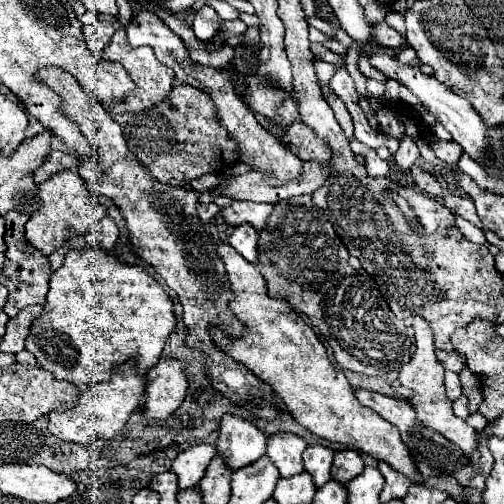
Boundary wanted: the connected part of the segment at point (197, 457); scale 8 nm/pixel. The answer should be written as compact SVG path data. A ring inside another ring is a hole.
M198 444L192 446L176 456L172 462L172 472L178 476L178 490L196 488L198 480L204 476L210 460L216 456L214 446L210 444Z

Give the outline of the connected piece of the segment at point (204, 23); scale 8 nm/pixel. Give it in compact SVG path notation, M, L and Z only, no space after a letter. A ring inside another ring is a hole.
M202 6L202 8L196 12L196 16L194 16L192 30L194 30L196 38L204 42L204 40L212 38L212 36L220 30L222 24L224 24L224 20L216 14L214 8L210 8L210 6Z

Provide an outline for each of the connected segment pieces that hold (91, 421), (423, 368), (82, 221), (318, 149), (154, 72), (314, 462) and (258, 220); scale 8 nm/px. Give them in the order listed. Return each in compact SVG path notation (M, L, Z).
M124 364L124 370L116 372L108 382L90 384L88 388L84 388L78 396L76 406L70 412L50 412L48 430L56 438L72 444L110 440L126 426L126 420L138 408L142 396L144 396L144 378L134 372L132 364Z
M414 316L414 334L416 334L416 354L412 356L412 360L400 370L400 384L404 388L410 388L414 392L414 396L408 398L408 402L412 404L412 408L416 410L416 420L424 426L430 428L438 434L442 434L446 440L450 440L452 444L460 446L466 454L474 452L478 448L478 436L476 430L470 428L466 424L466 420L456 418L452 414L452 402L446 400L444 396L444 388L442 388L442 380L444 380L444 368L438 364L436 356L434 356L434 342L432 342L432 328L430 324L426 324L426 320L422 320L420 316Z
M70 170L58 172L50 180L40 184L38 198L40 198L40 210L34 212L30 216L30 220L26 222L26 232L24 234L26 234L26 240L36 250L44 252L44 256L50 256L66 240L86 234L100 218L106 216L104 208L92 202L92 196L90 196L84 180L76 172L70 172Z
M294 122L284 130L282 142L294 148L294 154L302 160L330 160L332 152L326 140L316 136L304 122Z
M119 28L119 34L112 36L110 44L108 44L106 50L104 50L104 58L110 60L110 62L122 64L122 66L126 68L128 76L132 78L132 82L136 84L136 88L134 88L134 92L130 92L124 100L120 100L120 102L116 102L116 104L110 106L110 110L108 110L110 116L120 116L122 112L140 112L140 110L150 108L150 104L156 104L158 100L162 100L162 96L168 96L170 86L172 86L172 80L174 80L174 72L172 72L170 68L166 68L164 64L160 64L160 62L156 60L154 52L150 52L150 48L146 48L146 46L132 48L132 46L126 44L126 42L124 42L124 44L116 44L118 38L120 41L127 41L125 29Z
M308 446L302 454L304 470L312 476L312 482L316 488L326 484L330 480L330 468L332 468L334 452L326 446Z
M232 202L226 208L220 208L222 218L230 226L250 224L256 228L256 232L262 232L266 228L268 216L272 214L272 204L254 204L254 202Z

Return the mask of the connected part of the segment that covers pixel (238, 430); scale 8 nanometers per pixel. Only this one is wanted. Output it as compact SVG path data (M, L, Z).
M226 414L220 422L220 436L216 452L224 458L226 466L234 472L248 464L254 464L266 454L266 436L254 424Z

